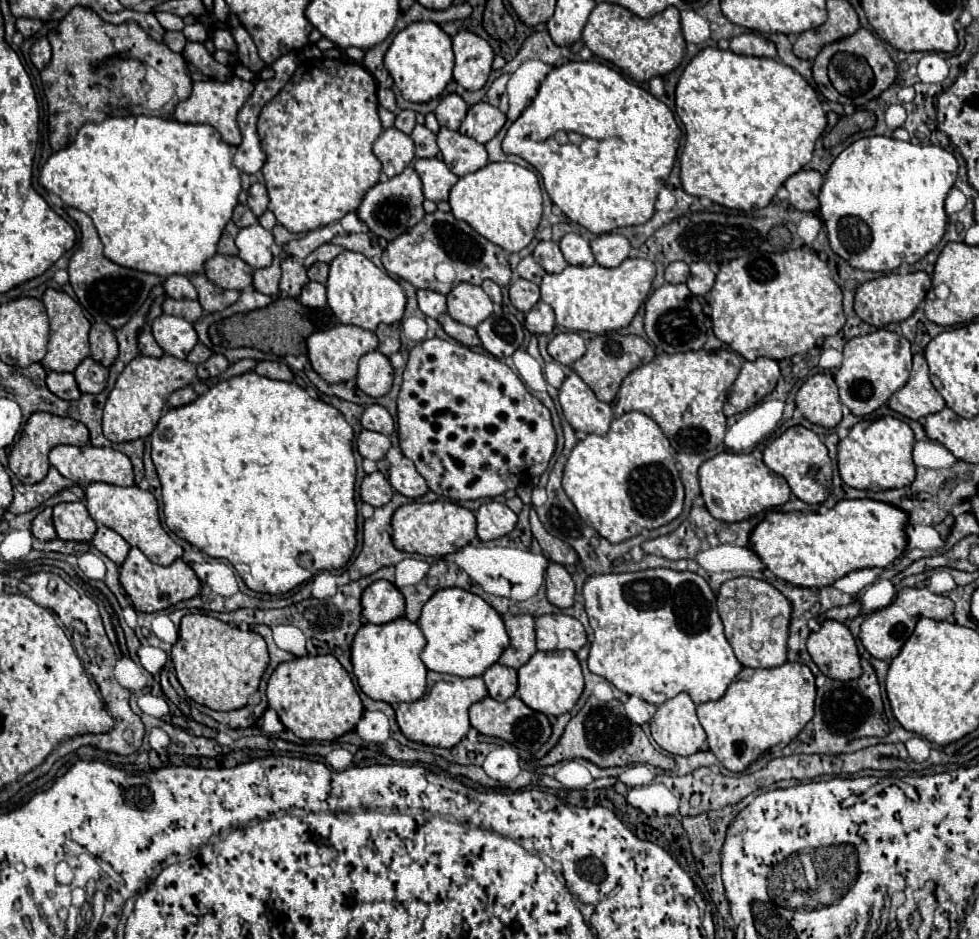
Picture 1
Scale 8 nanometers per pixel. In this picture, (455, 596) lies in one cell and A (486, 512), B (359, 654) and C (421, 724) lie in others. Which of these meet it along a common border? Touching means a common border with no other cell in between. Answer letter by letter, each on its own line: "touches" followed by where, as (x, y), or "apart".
A: apart
B: touches (423, 647)
C: touches (454, 675)

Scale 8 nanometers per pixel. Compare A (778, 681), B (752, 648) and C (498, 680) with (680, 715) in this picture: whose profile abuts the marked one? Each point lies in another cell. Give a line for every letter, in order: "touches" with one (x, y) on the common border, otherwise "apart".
A: touches (701, 725)
B: apart
C: apart

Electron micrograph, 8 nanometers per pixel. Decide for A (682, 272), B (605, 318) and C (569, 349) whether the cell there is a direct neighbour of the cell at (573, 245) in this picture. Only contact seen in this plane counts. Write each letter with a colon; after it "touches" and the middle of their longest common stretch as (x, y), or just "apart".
A: apart
B: touches (582, 265)
C: apart

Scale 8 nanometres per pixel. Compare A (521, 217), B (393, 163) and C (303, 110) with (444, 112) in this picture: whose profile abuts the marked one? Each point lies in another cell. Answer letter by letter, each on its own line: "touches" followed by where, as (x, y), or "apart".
A: apart
B: apart
C: apart

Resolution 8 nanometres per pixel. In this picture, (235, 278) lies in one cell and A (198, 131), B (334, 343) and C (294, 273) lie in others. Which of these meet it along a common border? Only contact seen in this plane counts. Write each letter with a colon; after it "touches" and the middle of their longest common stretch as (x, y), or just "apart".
A: touches (206, 260)
B: apart
C: apart

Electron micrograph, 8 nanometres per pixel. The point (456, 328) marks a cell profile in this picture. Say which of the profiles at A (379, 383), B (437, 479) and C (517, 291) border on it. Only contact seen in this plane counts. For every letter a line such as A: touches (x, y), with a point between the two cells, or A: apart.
A: apart
B: touches (462, 343)
C: apart

